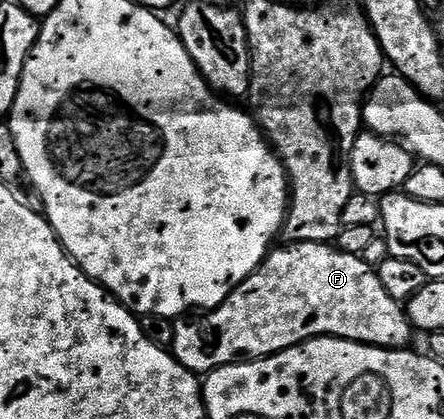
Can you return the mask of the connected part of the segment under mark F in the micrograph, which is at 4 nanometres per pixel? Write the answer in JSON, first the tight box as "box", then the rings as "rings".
{"box":[171,242,413,376],"rings":[[[292,242],[283,244],[278,248],[272,249],[266,260],[259,265],[258,270],[254,274],[250,274],[243,283],[236,288],[233,293],[228,296],[221,305],[200,313],[198,316],[187,316],[174,319],[175,331],[173,332],[173,344],[171,345],[171,353],[175,355],[175,359],[180,362],[186,370],[192,370],[196,376],[206,376],[212,370],[221,368],[222,366],[232,366],[235,362],[244,360],[254,360],[256,358],[267,358],[271,354],[279,354],[283,350],[288,350],[294,346],[301,346],[304,342],[308,342],[310,338],[344,338],[350,342],[363,342],[367,346],[386,346],[388,348],[403,348],[408,345],[407,342],[413,335],[413,327],[407,318],[407,311],[397,300],[393,300],[393,296],[389,296],[389,292],[385,292],[379,279],[379,272],[376,267],[368,264],[362,256],[358,254],[346,254],[340,250],[338,245],[328,244],[326,242]]]}

